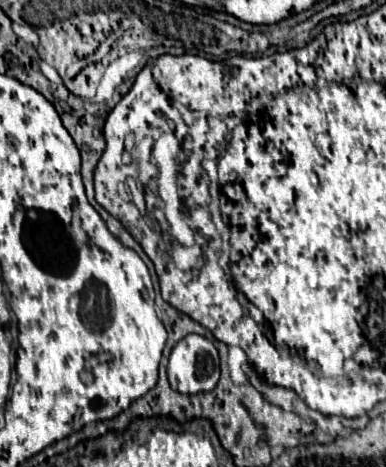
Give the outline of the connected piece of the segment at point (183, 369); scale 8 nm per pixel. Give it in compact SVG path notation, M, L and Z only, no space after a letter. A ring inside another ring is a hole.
M190 333L176 343L168 363L168 379L176 391L184 395L210 391L216 387L218 377L220 359L210 339Z

